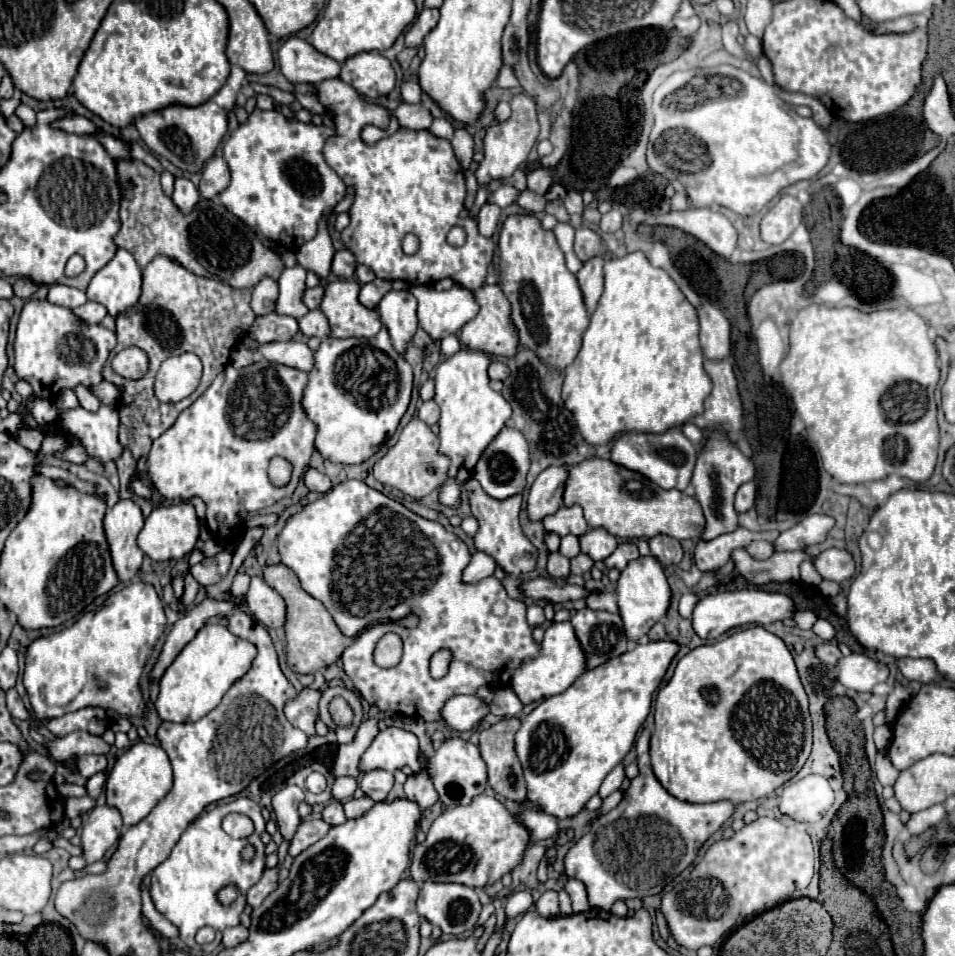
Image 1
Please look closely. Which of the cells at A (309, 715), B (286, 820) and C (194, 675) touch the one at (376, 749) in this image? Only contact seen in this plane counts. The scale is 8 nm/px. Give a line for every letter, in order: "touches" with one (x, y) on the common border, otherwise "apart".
A: apart
B: apart
C: apart

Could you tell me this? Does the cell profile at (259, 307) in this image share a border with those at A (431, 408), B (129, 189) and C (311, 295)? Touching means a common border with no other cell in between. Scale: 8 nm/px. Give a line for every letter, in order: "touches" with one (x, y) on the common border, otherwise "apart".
A: apart
B: touches (263, 277)
C: apart

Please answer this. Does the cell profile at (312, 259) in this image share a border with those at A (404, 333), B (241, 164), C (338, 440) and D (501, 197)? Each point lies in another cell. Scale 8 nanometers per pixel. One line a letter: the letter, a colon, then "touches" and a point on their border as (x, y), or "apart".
A: apart
B: touches (315, 233)
C: apart
D: apart

